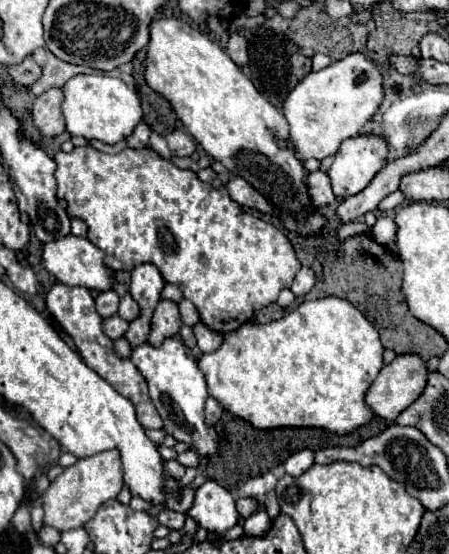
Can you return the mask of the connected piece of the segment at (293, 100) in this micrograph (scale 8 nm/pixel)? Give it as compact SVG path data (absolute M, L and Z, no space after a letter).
M352 53L348 57L344 57L342 61L336 61L332 65L328 65L326 69L318 71L318 73L308 73L286 97L284 105L282 105L282 113L290 125L290 135L288 139L278 139L276 143L280 147L286 147L288 143L294 145L294 155L300 161L306 161L310 157L314 159L324 159L328 155L334 155L340 147L340 143L344 139L356 137L360 127L364 123L370 121L370 117L378 111L380 103L384 99L384 87L382 87L382 75L376 69L376 65L362 53Z

